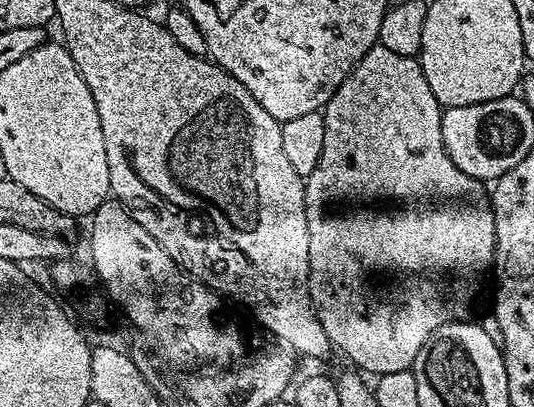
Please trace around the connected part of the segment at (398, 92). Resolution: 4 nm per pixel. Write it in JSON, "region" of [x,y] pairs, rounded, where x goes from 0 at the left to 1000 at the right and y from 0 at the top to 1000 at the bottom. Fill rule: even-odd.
{"region":[[[702,108],[700,115],[682,135],[669,157],[663,160],[655,184],[644,197],[644,206],[637,206],[637,216],[629,216],[629,226],[618,241],[618,251],[607,265],[603,292],[607,295],[607,373],[599,373],[599,403],[592,403],[592,413],[569,442],[573,450],[573,528],[577,531],[577,639],[581,641],[581,725],[588,740],[588,754],[596,769],[599,796],[607,806],[607,816],[614,816],[614,835],[620,853],[627,862],[633,860],[650,880],[657,902],[669,904],[672,912],[684,914],[693,924],[725,919],[727,914],[749,914],[751,909],[766,909],[773,902],[779,875],[787,865],[787,855],[801,835],[801,826],[809,826],[813,811],[822,811],[839,791],[865,786],[875,779],[873,771],[888,752],[888,740],[895,732],[895,720],[903,713],[903,681],[912,681],[914,666],[919,661],[925,641],[925,602],[929,600],[929,580],[925,577],[925,523],[921,521],[921,501],[918,499],[918,469],[895,437],[876,432],[876,423],[861,423],[861,413],[854,413],[854,403],[846,403],[846,393],[839,383],[839,373],[828,361],[828,275],[831,263],[816,246],[816,236],[809,236],[809,216],[801,216],[801,197],[794,197],[794,177],[790,157],[783,143],[766,143],[764,138],[747,138],[743,128],[734,128],[728,118]],[[699,673],[730,673],[730,703],[691,703],[685,690]]]}

